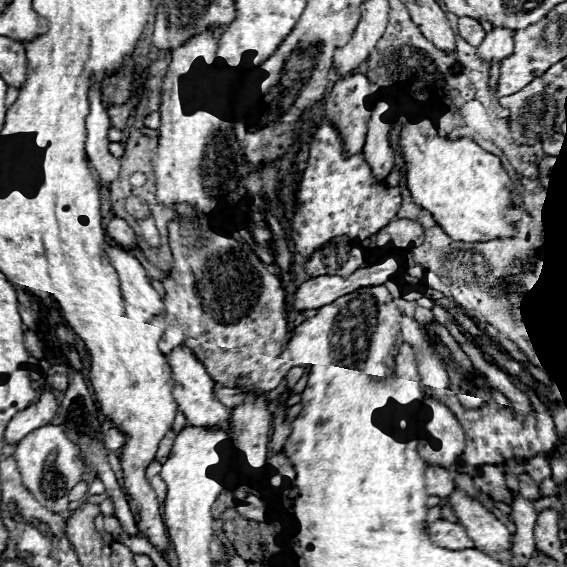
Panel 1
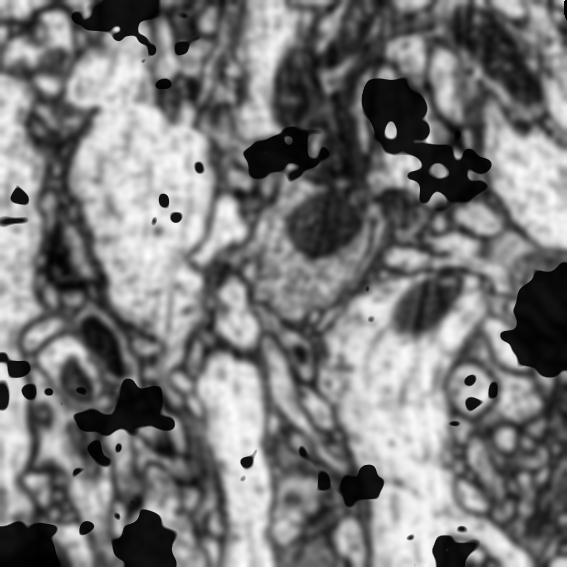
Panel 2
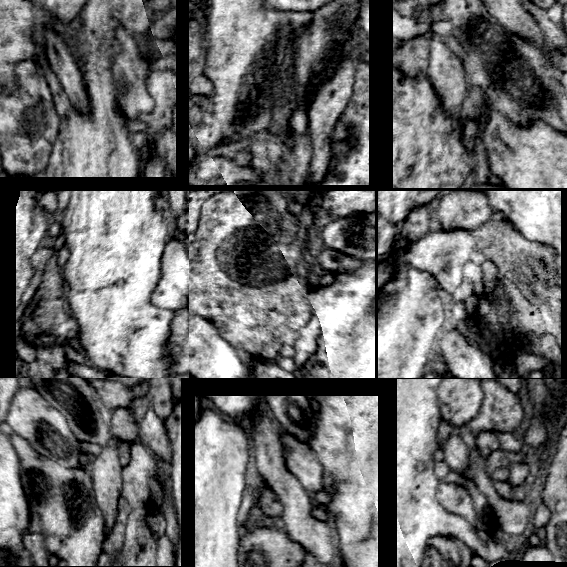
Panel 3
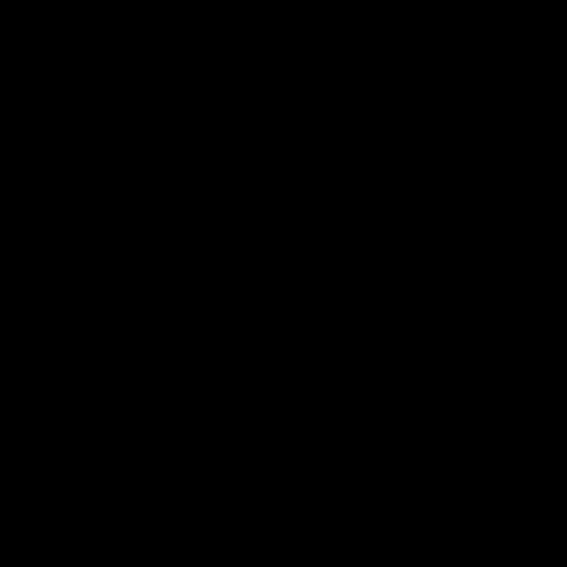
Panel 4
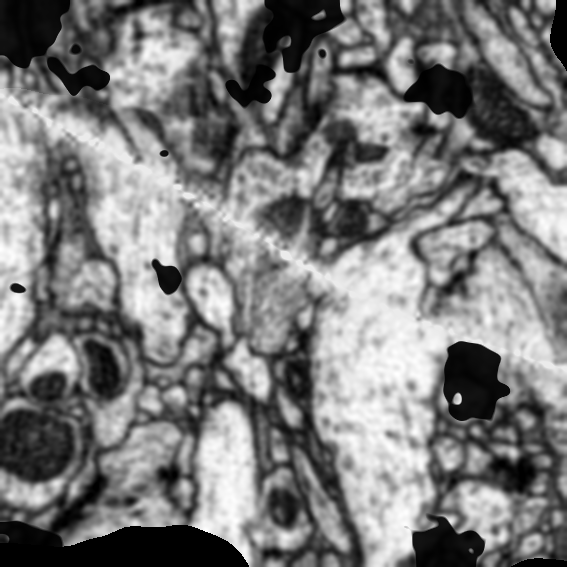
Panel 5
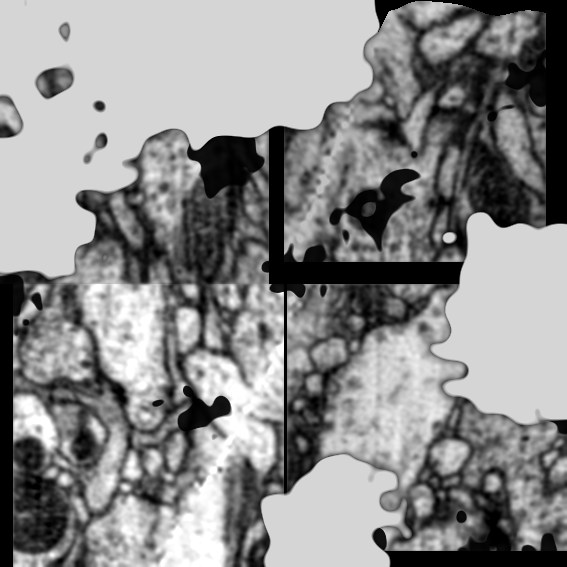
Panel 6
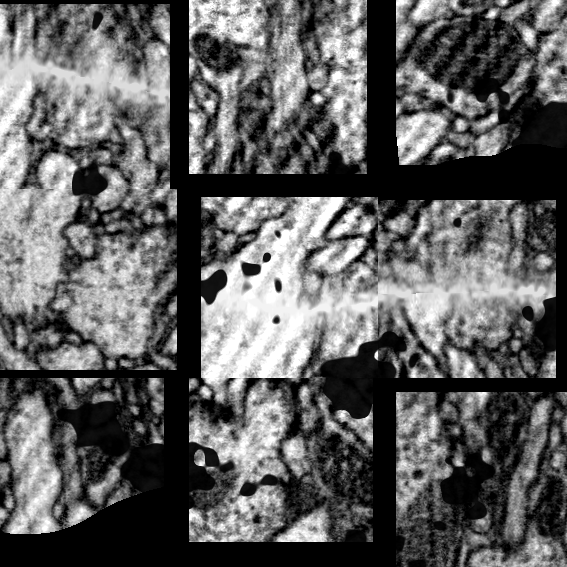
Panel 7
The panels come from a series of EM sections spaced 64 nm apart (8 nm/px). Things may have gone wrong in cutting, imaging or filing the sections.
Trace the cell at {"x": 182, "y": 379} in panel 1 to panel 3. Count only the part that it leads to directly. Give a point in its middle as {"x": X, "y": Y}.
{"x": 202, "y": 352}

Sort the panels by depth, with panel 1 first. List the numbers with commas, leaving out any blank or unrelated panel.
1, 2, 3, 5, 6, 7

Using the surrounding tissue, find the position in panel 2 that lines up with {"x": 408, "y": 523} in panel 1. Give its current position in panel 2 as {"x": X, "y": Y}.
{"x": 436, "y": 470}

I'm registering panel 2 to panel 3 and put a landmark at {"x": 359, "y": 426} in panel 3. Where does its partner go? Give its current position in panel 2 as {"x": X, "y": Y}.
{"x": 383, "y": 399}

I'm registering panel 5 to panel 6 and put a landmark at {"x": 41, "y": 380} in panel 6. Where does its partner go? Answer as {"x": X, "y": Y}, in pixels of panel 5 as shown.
{"x": 72, "y": 315}

